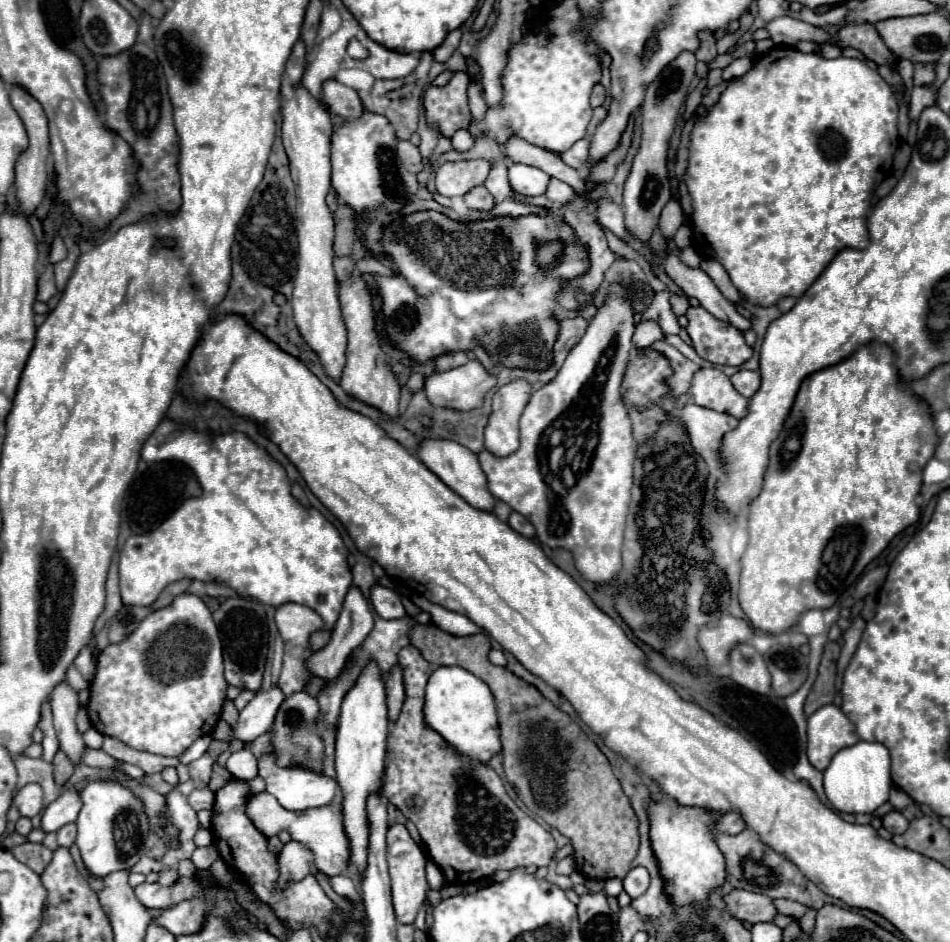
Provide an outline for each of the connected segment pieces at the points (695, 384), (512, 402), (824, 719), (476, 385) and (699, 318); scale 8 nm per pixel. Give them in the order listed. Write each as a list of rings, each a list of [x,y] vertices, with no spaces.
[[[700,368],[692,378],[690,392],[698,406],[726,412],[738,420],[746,416],[750,404],[748,398],[734,390],[730,378],[716,368]]]
[[[514,380],[496,390],[492,412],[484,430],[484,446],[496,456],[508,456],[518,450],[518,420],[534,388],[528,380]]]
[[[834,704],[822,706],[808,718],[808,760],[816,770],[826,770],[838,750],[858,740],[852,722]]]
[[[468,360],[458,368],[428,376],[424,390],[434,406],[472,410],[482,406],[482,398],[492,386],[496,386],[496,376],[480,360]]]
[[[702,306],[688,308],[688,336],[692,338],[694,350],[700,358],[712,364],[742,366],[752,358],[752,348],[744,342],[744,336],[738,328],[728,322],[718,320]]]

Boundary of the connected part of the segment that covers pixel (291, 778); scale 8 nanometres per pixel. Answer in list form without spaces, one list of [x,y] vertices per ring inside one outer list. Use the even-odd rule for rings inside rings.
[[[266,754],[264,758],[258,760],[258,774],[266,780],[266,792],[270,792],[272,796],[276,796],[276,800],[286,808],[286,810],[306,810],[306,808],[316,808],[316,806],[326,806],[334,800],[338,784],[324,776],[324,774],[316,774],[310,770],[302,770],[302,768],[278,768],[274,764],[274,756]]]

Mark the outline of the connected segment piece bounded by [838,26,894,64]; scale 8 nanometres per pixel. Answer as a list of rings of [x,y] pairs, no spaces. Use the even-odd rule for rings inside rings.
[[[844,26],[842,36],[838,36],[840,46],[852,46],[866,54],[866,58],[876,64],[892,64],[894,54],[882,42],[874,26]]]

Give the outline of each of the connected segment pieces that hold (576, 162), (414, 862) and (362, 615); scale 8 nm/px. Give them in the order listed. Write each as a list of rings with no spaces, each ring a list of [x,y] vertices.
[[[582,138],[568,152],[562,154],[562,160],[572,168],[590,170],[594,164],[588,160],[588,150],[590,150],[590,138]]]
[[[394,824],[388,830],[388,866],[390,866],[390,878],[392,878],[392,900],[394,900],[394,910],[396,918],[400,924],[412,924],[418,908],[426,902],[426,892],[428,892],[428,882],[424,874],[424,864],[426,856],[418,848],[418,844],[410,838],[406,826]]]
[[[352,586],[352,588],[348,590],[348,594],[346,594],[346,600],[344,600],[340,618],[338,618],[336,626],[332,628],[330,642],[328,642],[322,650],[314,652],[314,656],[306,662],[306,666],[308,666],[316,676],[322,676],[326,682],[338,680],[338,676],[342,674],[342,670],[344,670],[344,666],[346,666],[348,656],[350,656],[352,650],[354,650],[356,646],[360,646],[360,642],[370,634],[372,626],[374,626],[374,620],[372,620],[372,612],[370,612],[370,608],[368,608],[368,602],[366,602],[366,598],[362,596],[362,592]]]

